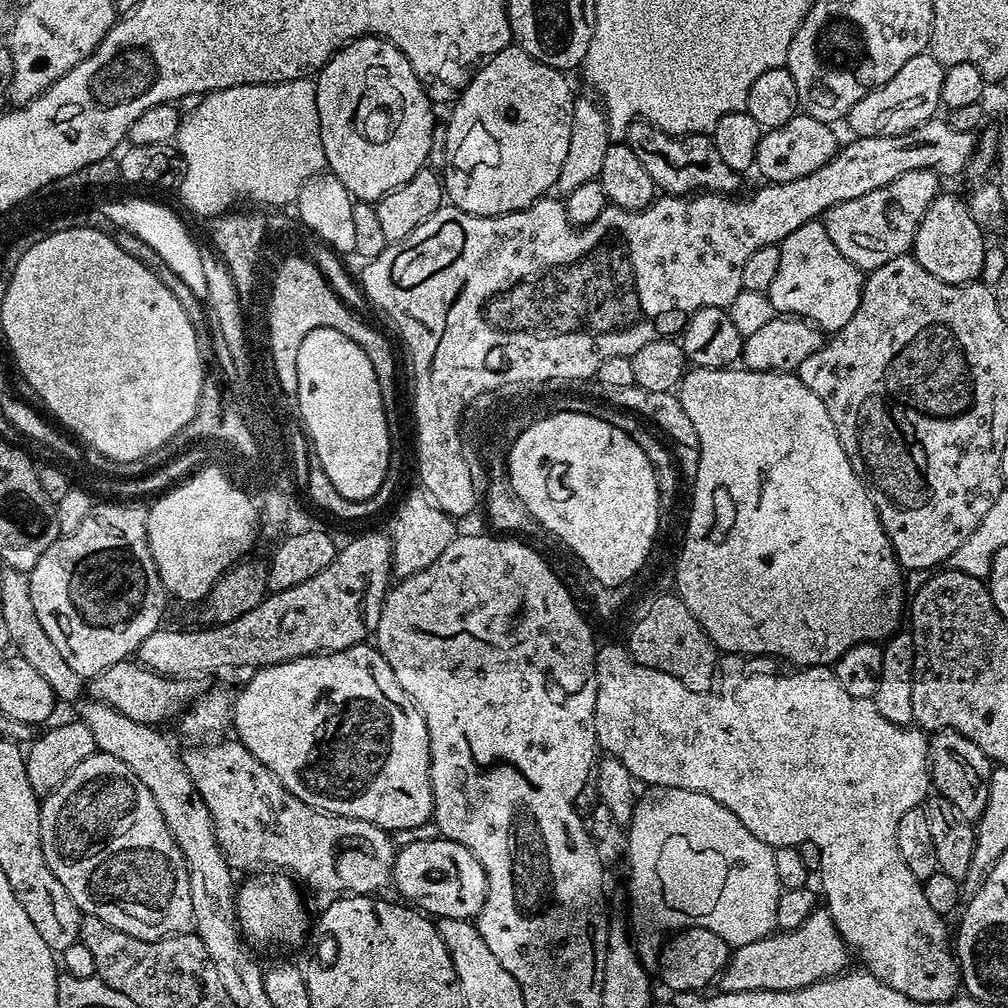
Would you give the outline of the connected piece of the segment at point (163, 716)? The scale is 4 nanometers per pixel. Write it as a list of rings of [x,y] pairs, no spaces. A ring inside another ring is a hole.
[[[129,658],[91,677],[87,681],[86,692],[93,701],[108,704],[136,723],[160,726],[171,716],[179,717],[201,695],[200,684],[196,678],[159,676]]]

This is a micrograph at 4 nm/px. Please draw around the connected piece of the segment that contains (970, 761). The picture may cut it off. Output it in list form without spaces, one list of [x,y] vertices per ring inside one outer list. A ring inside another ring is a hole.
[[[943,728],[940,732],[931,733],[928,742],[928,762],[930,765],[930,784],[939,795],[945,796],[966,819],[979,821],[986,810],[988,801],[988,787],[994,767],[993,761],[988,759],[970,738],[958,734],[952,728]]]

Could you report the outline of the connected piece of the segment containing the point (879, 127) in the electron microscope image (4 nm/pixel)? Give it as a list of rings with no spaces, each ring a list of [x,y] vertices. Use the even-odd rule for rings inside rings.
[[[931,51],[918,54],[880,88],[866,94],[849,110],[846,124],[852,127],[851,135],[857,136],[899,136],[901,132],[925,124],[941,111],[942,78],[945,65],[932,56]]]

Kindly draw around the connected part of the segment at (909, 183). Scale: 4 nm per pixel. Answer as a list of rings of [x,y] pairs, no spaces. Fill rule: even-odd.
[[[910,170],[878,190],[862,194],[862,198],[850,198],[850,202],[835,204],[822,217],[830,242],[834,242],[841,254],[861,270],[877,268],[905,255],[911,249],[926,210],[941,191],[940,184],[941,177],[935,172]]]

